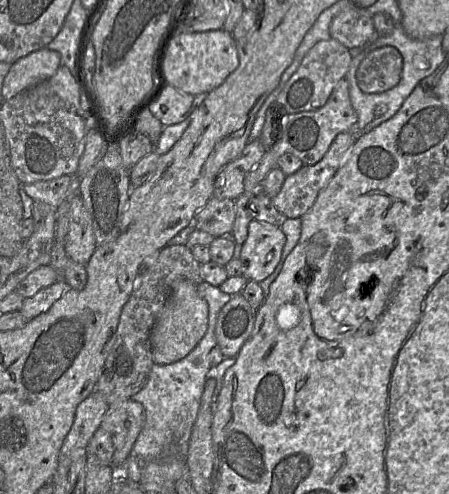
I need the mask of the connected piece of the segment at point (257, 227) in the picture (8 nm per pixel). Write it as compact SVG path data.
M253 219L240 255L244 265L243 277L257 283L269 277L280 263L285 242L280 227Z

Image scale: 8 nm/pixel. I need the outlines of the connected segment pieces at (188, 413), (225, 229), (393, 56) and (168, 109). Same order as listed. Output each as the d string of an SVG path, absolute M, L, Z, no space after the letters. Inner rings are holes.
M204 281L197 285L198 294L209 308L207 332L198 345L185 358L168 365L153 364L145 386L131 398L144 408L144 424L134 443L131 457L145 463L163 459L171 455L185 458L194 423L200 409L205 389L206 376L211 368L210 352L217 345L216 323L222 308L231 300L217 286Z
M212 197L195 215L193 226L196 230L211 234L215 239L228 237L233 230L235 215L235 200Z
M395 47L376 49L358 67L358 86L366 94L386 92L399 83L402 69L403 57Z
M168 85L149 110L164 127L178 124L187 118L194 97L173 86Z

